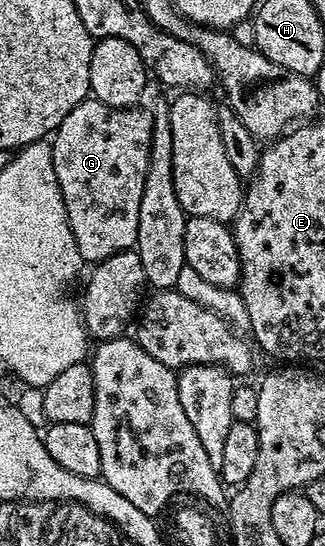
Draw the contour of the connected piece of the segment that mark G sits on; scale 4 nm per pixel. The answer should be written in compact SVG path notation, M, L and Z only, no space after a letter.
M95 98L82 101L58 125L51 137L54 174L62 190L68 221L78 242L81 261L99 262L111 255L135 249L138 238L138 210L141 205L147 166L150 162L152 113L143 107L115 108Z

